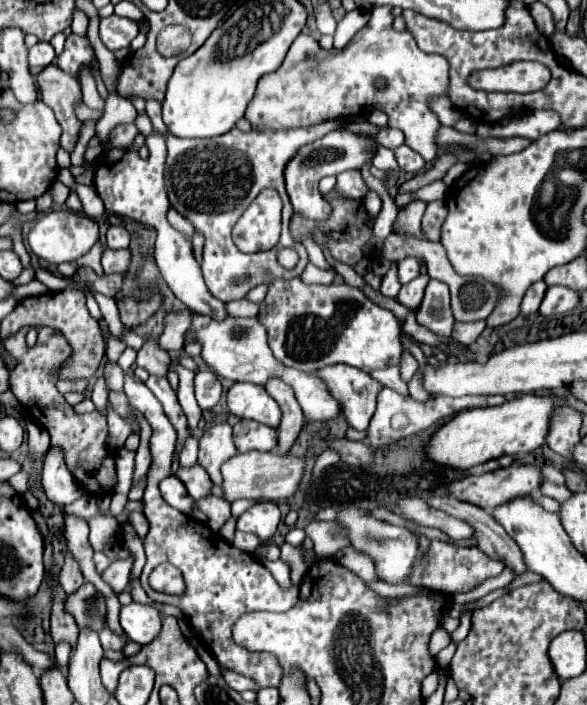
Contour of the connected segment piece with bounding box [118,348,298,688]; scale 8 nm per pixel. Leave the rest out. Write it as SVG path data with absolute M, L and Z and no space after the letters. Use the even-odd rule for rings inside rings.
M126 348L118 360L118 364L122 366L124 376L126 376L124 390L126 390L126 396L130 398L130 404L134 404L134 408L144 412L146 420L154 428L152 438L150 438L152 468L148 472L148 486L144 492L144 502L146 502L144 514L150 520L150 532L144 538L146 566L142 570L140 584L152 600L172 604L182 610L182 614L190 620L192 630L202 638L202 642L208 646L208 650L216 658L218 666L254 680L258 688L278 686L280 678L282 678L282 668L280 668L276 656L268 654L268 652L248 652L246 648L236 646L232 640L232 626L242 614L252 612L252 610L266 610L266 612L290 610L298 602L298 588L296 588L296 584L292 584L290 588L282 588L274 580L274 576L268 572L268 568L262 562L258 564L258 558L254 554L250 554L250 552L246 554L246 552L238 550L236 546L226 542L220 534L212 532L206 522L200 522L192 516L186 516L186 514L174 510L172 506L168 506L162 500L158 482L170 474L172 454L174 454L174 446L176 446L176 430L170 424L170 420L166 418L158 398L146 388L146 384L136 382L136 378L132 374L128 374L130 364L134 364L134 360L136 360L136 352L132 348ZM162 562L170 562L172 566L176 566L182 572L184 582L186 582L186 594L168 596L168 594L160 594L150 588L148 576Z

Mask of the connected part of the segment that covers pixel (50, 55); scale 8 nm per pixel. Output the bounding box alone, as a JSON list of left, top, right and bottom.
[28,42,54,66]

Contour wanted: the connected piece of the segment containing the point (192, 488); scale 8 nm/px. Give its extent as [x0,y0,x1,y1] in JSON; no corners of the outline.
[176,464,212,500]

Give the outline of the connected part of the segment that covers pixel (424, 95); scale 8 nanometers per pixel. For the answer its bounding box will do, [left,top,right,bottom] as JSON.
[246,6,448,162]

